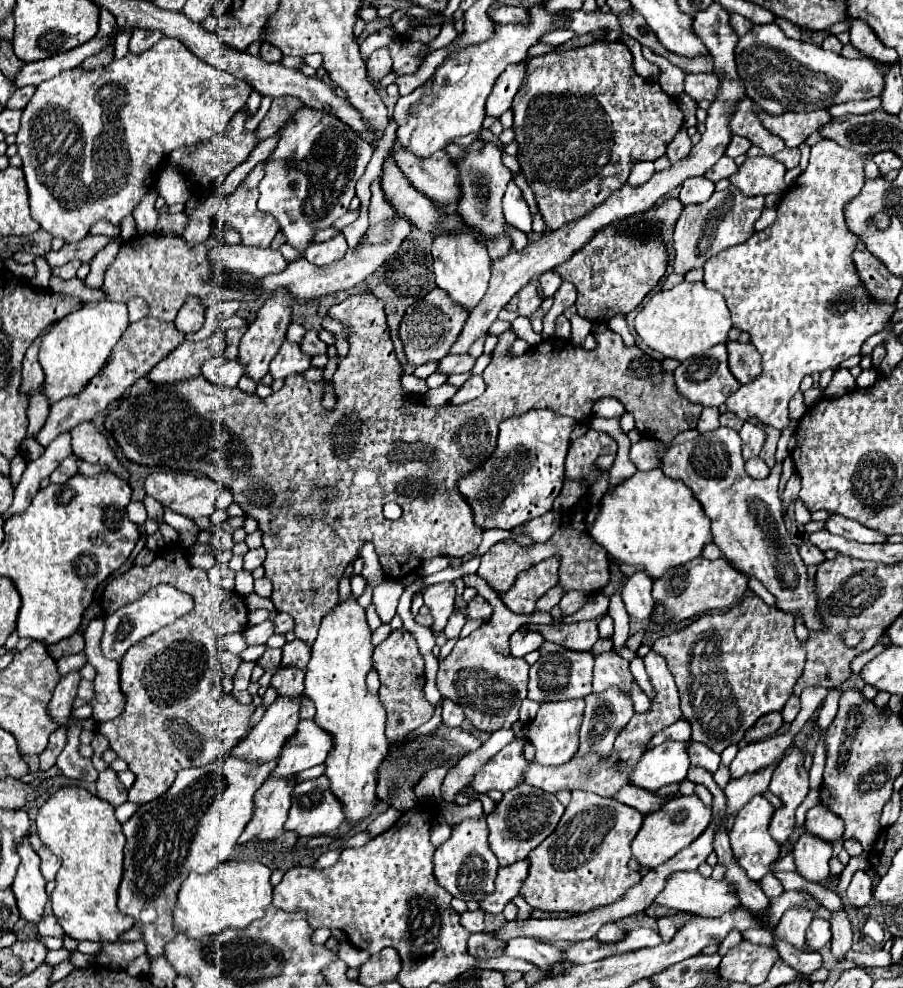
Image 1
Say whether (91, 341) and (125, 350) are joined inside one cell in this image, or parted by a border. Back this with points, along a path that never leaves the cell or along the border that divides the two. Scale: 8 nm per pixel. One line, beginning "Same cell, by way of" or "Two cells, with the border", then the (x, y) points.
Two cells, with the border (89, 382), (105, 366), (109, 356), (112, 354), (113, 348), (117, 345), (117, 342), (120, 342), (121, 336), (130, 326), (130, 323)

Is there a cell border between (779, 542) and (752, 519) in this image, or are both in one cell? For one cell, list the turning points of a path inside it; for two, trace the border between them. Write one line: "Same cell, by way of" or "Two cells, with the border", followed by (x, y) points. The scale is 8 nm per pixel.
Same cell, by way of (752, 531)

